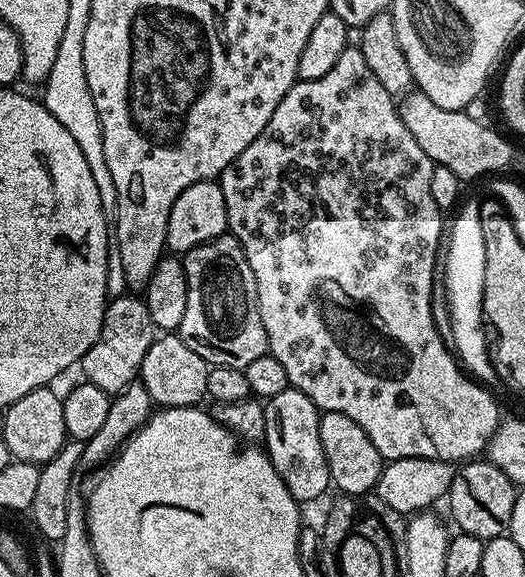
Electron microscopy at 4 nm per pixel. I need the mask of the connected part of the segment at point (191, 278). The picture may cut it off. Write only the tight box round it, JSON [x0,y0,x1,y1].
[177,235,267,370]

